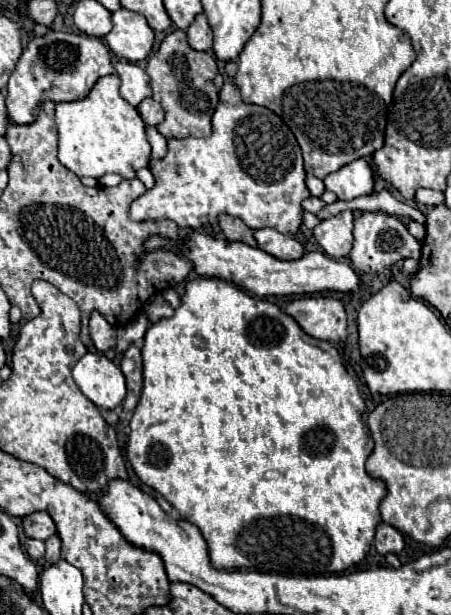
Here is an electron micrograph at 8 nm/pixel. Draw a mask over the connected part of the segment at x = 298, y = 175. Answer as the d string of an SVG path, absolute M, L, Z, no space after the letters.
M225 81L219 91L219 105L213 113L211 123L213 133L207 139L169 139L167 155L163 159L151 159L149 169L155 177L155 185L143 197L133 201L129 217L133 221L171 219L183 229L199 229L205 225L213 225L217 221L217 215L229 213L231 217L239 217L251 229L273 227L281 233L297 233L303 223L301 203L311 195L305 185L301 149L289 127L273 111L259 105L243 103L239 97L239 89L231 81Z

